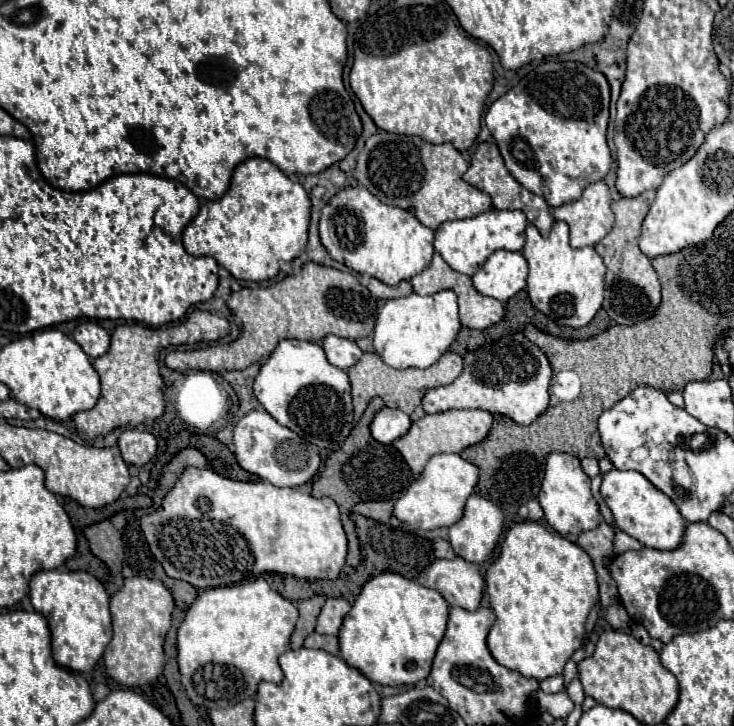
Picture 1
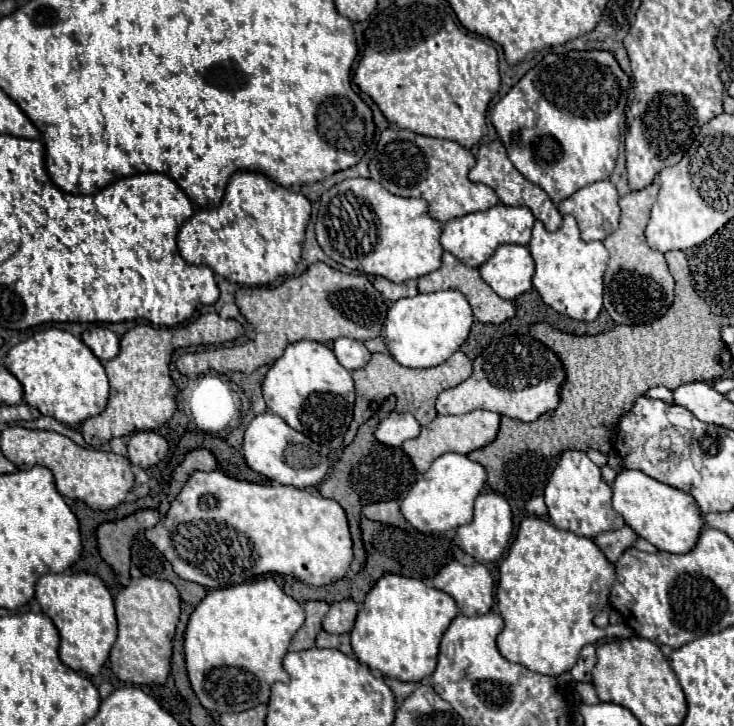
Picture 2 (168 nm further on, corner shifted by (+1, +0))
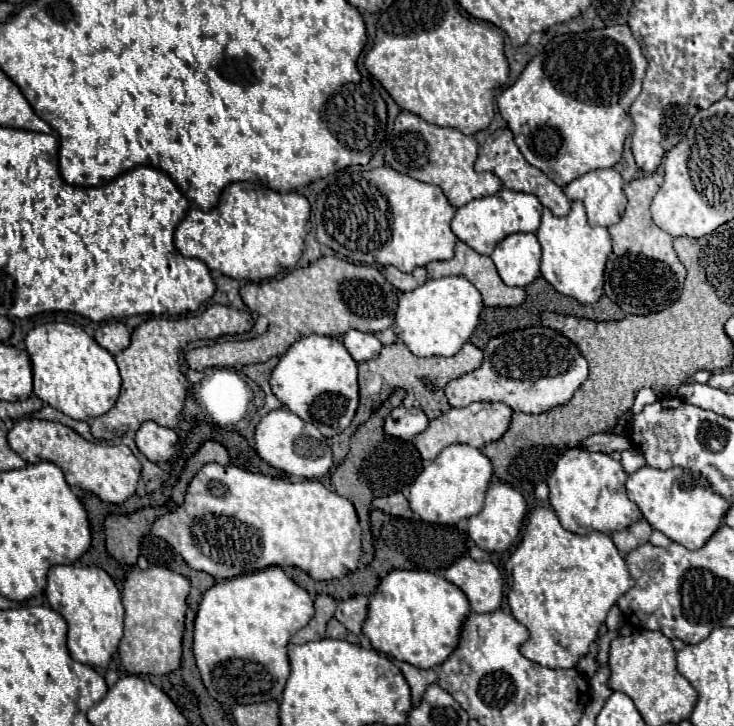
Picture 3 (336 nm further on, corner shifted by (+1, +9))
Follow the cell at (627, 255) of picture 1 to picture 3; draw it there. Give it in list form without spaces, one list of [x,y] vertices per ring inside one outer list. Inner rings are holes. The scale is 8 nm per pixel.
[[[658,173],[630,181],[624,189],[628,197],[626,213],[616,225],[608,227],[612,235],[612,253],[606,263],[604,291],[606,297],[630,315],[650,315],[668,309],[674,301],[678,301],[686,279],[686,269],[672,247],[672,237],[650,217],[650,203],[658,193],[660,183],[662,177]]]

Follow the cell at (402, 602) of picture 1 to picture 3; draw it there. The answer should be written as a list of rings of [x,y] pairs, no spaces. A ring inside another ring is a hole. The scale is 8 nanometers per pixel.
[[[390,571],[370,597],[364,635],[372,647],[414,667],[430,669],[448,659],[460,641],[460,625],[470,613],[468,597],[448,579],[430,571]]]

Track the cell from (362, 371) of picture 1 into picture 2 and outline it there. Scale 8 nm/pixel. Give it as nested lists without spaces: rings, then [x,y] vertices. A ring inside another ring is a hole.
[[[456,352],[452,354],[452,358],[448,358],[448,362],[434,366],[434,368],[404,368],[400,364],[394,362],[394,358],[390,354],[372,354],[370,362],[364,368],[358,368],[352,372],[354,384],[356,384],[356,404],[354,404],[354,420],[344,436],[344,444],[350,444],[356,436],[356,430],[380,408],[380,404],[388,398],[388,396],[396,396],[396,408],[398,412],[410,412],[422,426],[430,424],[436,418],[436,410],[434,410],[434,402],[438,398],[438,394],[446,388],[458,386],[460,382],[464,382],[468,376],[472,374],[472,362],[466,358],[464,352]]]

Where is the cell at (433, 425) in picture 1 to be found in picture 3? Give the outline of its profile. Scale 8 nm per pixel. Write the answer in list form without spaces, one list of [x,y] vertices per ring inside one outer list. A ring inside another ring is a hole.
[[[472,403],[472,405],[462,407],[462,409],[450,409],[442,417],[432,419],[428,429],[414,437],[414,445],[420,451],[424,461],[436,459],[444,447],[454,445],[454,443],[484,447],[492,441],[498,441],[506,433],[506,429],[510,425],[510,419],[512,419],[512,413],[514,411],[504,403]]]

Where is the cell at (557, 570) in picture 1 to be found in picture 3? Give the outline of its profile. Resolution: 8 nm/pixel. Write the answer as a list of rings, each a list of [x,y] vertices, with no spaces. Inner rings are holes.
[[[538,507],[532,511],[524,537],[512,557],[506,563],[506,571],[512,577],[508,587],[508,605],[514,619],[528,627],[530,639],[522,645],[524,657],[550,669],[570,669],[588,653],[590,643],[598,637],[600,625],[604,625],[610,607],[632,587],[632,577],[626,569],[624,557],[606,533],[576,535],[566,531],[554,509]]]

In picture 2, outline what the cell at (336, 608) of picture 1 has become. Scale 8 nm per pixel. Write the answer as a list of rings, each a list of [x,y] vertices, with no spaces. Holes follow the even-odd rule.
[[[352,600],[334,602],[334,604],[330,604],[328,614],[324,616],[322,628],[330,634],[346,634],[354,626],[356,614],[358,614],[358,606]]]

